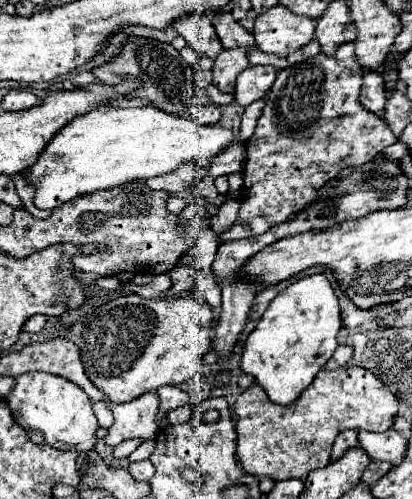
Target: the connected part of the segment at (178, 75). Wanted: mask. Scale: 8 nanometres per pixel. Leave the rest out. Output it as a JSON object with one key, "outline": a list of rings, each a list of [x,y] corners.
{"outline":[[[140,36],[128,38],[122,44],[120,52],[110,62],[94,68],[92,74],[94,74],[94,78],[98,78],[104,84],[118,84],[120,76],[126,76],[126,74],[142,78],[146,84],[142,88],[138,88],[132,96],[148,98],[154,102],[156,108],[170,112],[170,114],[182,116],[184,114],[182,100],[194,96],[194,70],[192,70],[192,66],[188,66],[170,44],[158,42],[152,38],[140,38]]]}

